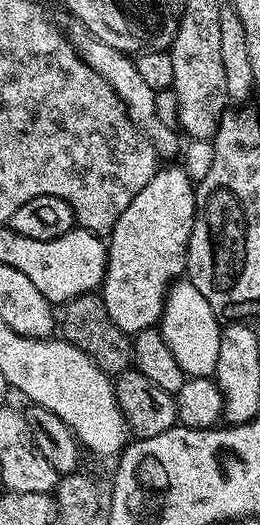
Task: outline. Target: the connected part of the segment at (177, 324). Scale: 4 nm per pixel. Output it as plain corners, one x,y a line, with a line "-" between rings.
181,277
169,286
158,329
166,345
170,345
174,357
178,357
178,365
182,365
185,376
215,376
222,330
222,323
216,320
216,315
217,312
210,305
210,301
206,301
206,297
202,297
202,293
194,289
191,279

